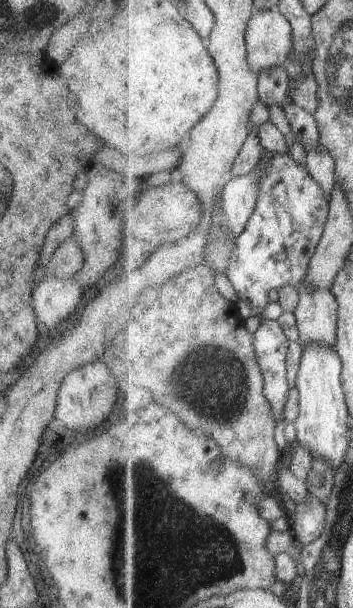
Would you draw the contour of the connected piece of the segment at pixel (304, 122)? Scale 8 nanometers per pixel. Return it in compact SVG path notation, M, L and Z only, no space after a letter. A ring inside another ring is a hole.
M287 102L282 109L286 113L294 139L298 144L301 144L306 153L309 153L314 147L318 147L321 132L316 117L311 112L294 104L294 102Z

